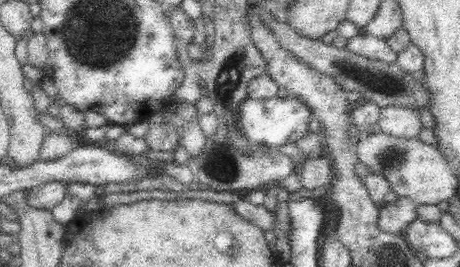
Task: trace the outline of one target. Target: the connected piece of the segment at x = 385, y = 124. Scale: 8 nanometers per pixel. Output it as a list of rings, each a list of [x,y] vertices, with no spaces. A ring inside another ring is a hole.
[[[405,106],[382,107],[377,125],[386,134],[402,138],[417,138],[422,130],[418,112]]]

